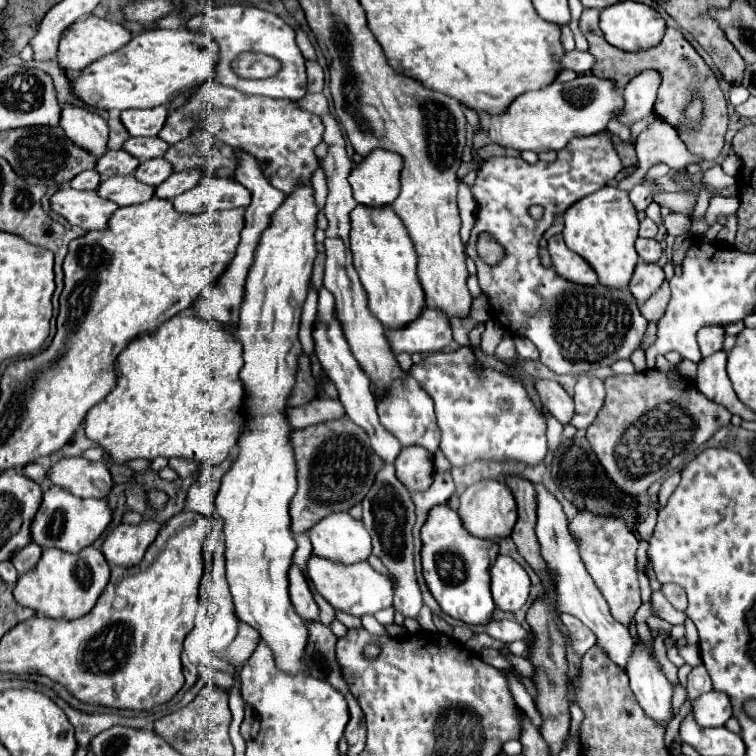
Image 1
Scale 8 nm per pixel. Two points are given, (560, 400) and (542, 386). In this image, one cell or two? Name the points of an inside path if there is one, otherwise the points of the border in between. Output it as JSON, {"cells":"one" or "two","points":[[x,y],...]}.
{"cells":"one","points":[[552,395]]}

